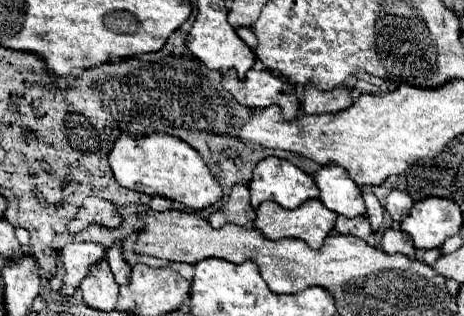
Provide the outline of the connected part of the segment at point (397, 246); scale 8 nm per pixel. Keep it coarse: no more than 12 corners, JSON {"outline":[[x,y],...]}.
{"outline":[[400,229],[384,231],[380,247],[388,255],[414,259],[410,237]]}

